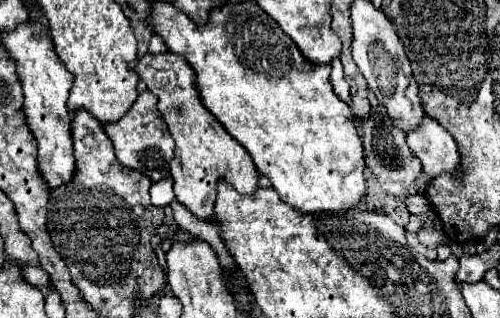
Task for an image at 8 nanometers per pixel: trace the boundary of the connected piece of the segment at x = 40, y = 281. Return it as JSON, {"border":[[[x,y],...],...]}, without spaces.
{"border":[[[30,267],[28,271],[26,269],[20,269],[24,281],[28,281],[32,287],[38,287],[38,289],[44,289],[46,285],[49,285],[49,275],[42,269],[42,267]]]}

